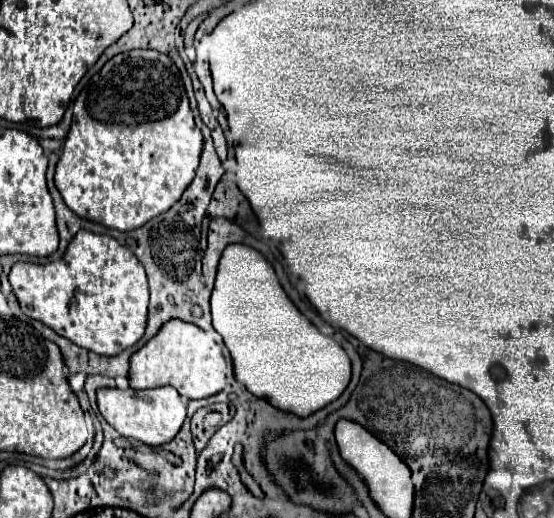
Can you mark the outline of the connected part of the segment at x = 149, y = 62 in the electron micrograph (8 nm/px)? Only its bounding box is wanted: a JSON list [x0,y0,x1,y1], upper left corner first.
[55,50,203,230]

